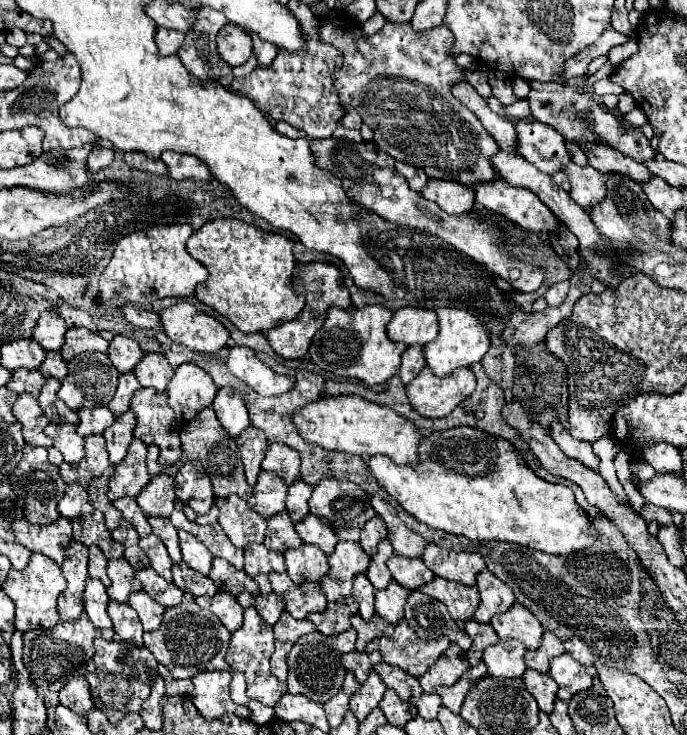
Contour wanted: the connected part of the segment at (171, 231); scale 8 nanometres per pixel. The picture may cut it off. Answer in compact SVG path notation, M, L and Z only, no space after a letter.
M188 224L152 225L146 231L136 231L126 237L122 237L116 243L112 261L108 263L106 271L100 277L100 299L126 299L128 303L150 303L154 299L164 297L192 297L198 283L202 283L208 277L206 267L196 261L186 251L186 239L192 235L192 227Z

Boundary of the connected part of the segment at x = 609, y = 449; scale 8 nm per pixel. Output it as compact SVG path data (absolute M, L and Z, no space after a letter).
M604 435L600 441L594 443L594 453L596 453L598 459L600 459L598 473L600 473L602 479L608 483L608 487L610 487L612 493L618 497L618 501L624 503L624 501L628 501L628 497L626 497L620 481L616 479L616 469L614 469L614 457L616 457L618 451L620 451L620 443L618 443L614 437L610 437L610 435Z

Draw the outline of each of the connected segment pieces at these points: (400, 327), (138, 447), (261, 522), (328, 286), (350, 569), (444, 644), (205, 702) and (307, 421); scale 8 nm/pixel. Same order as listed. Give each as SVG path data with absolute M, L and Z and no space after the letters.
M404 307L398 309L388 323L388 337L406 345L428 345L438 337L438 317L434 309Z
M132 439L128 447L128 455L122 459L120 465L116 465L116 471L110 477L110 487L108 487L110 501L116 501L124 495L138 497L140 489L150 479L146 469L146 453L148 453L146 443L140 439Z
M238 495L216 497L216 507L220 509L218 523L236 547L246 547L248 543L262 543L266 531L266 519L260 517L246 501Z
M306 263L306 265L298 265L294 269L294 277L292 277L292 285L298 293L306 295L306 305L304 309L298 313L296 319L286 321L274 329L268 331L268 341L272 345L272 349L282 355L284 359L302 359L308 353L310 341L316 335L316 331L324 325L324 317L326 311L330 307L340 307L340 309L350 309L352 301L350 301L350 293L344 285L344 277L338 271L338 267L330 265L330 263Z
M338 541L334 553L328 555L330 571L318 581L328 601L344 599L352 593L352 581L358 573L366 573L370 557L360 549L360 543Z
M402 619L394 625L394 633L390 637L376 637L366 645L366 651L380 651L388 665L396 665L414 677L422 677L440 657L444 649L448 649L448 637L424 641L416 637L410 625Z
M208 671L192 679L194 683L192 701L196 709L202 713L202 717L216 719L224 713L234 713L242 719L250 717L250 711L246 707L240 707L230 699L230 693L228 693L230 679L232 675L228 671Z
M358 395L324 397L320 401L308 403L294 413L292 421L310 445L318 445L328 451L344 451L360 457L386 455L398 465L418 465L418 445L422 441L418 427L406 417L400 417L400 413L396 413L394 409L372 405L370 401L364 401Z

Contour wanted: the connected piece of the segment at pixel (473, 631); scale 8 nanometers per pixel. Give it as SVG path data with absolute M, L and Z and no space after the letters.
M472 619L472 621L466 621L464 631L472 637L472 649L468 651L468 661L470 661L470 665L480 663L484 649L500 641L500 639L496 637L496 631L494 631L490 625L482 625L482 623L474 621L474 619Z

